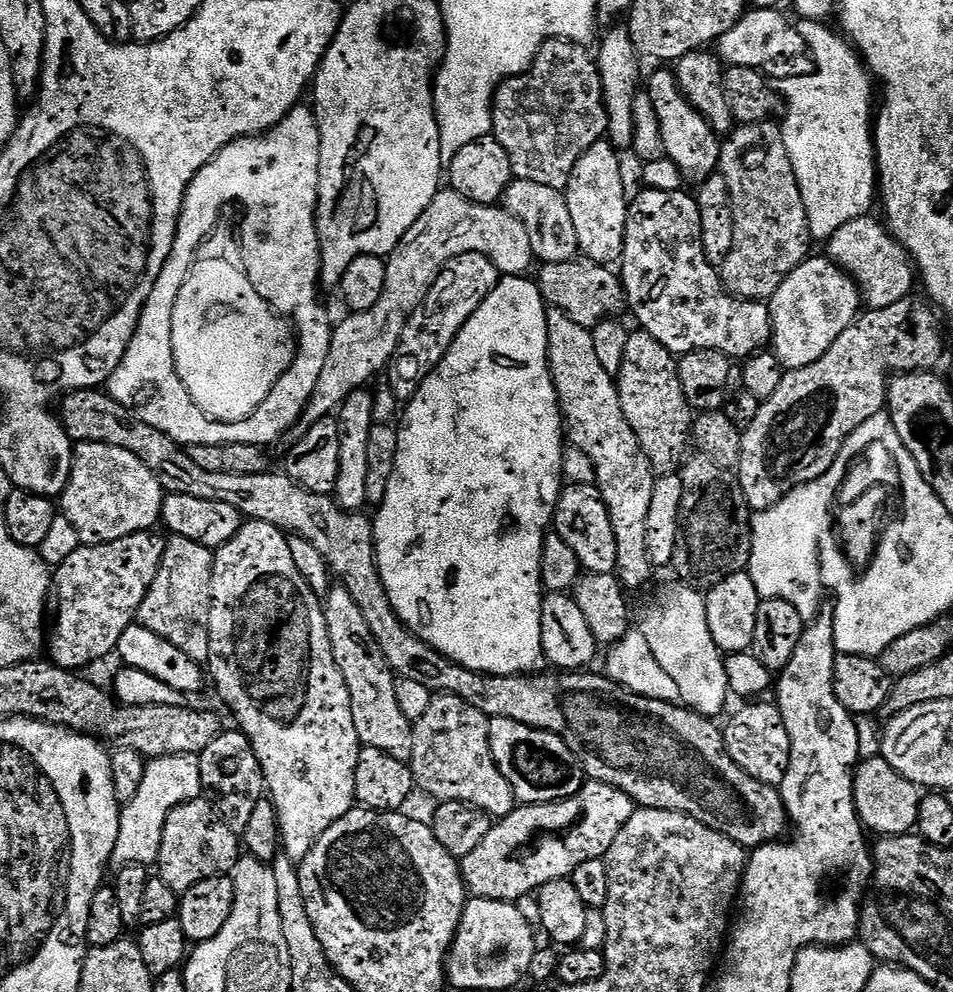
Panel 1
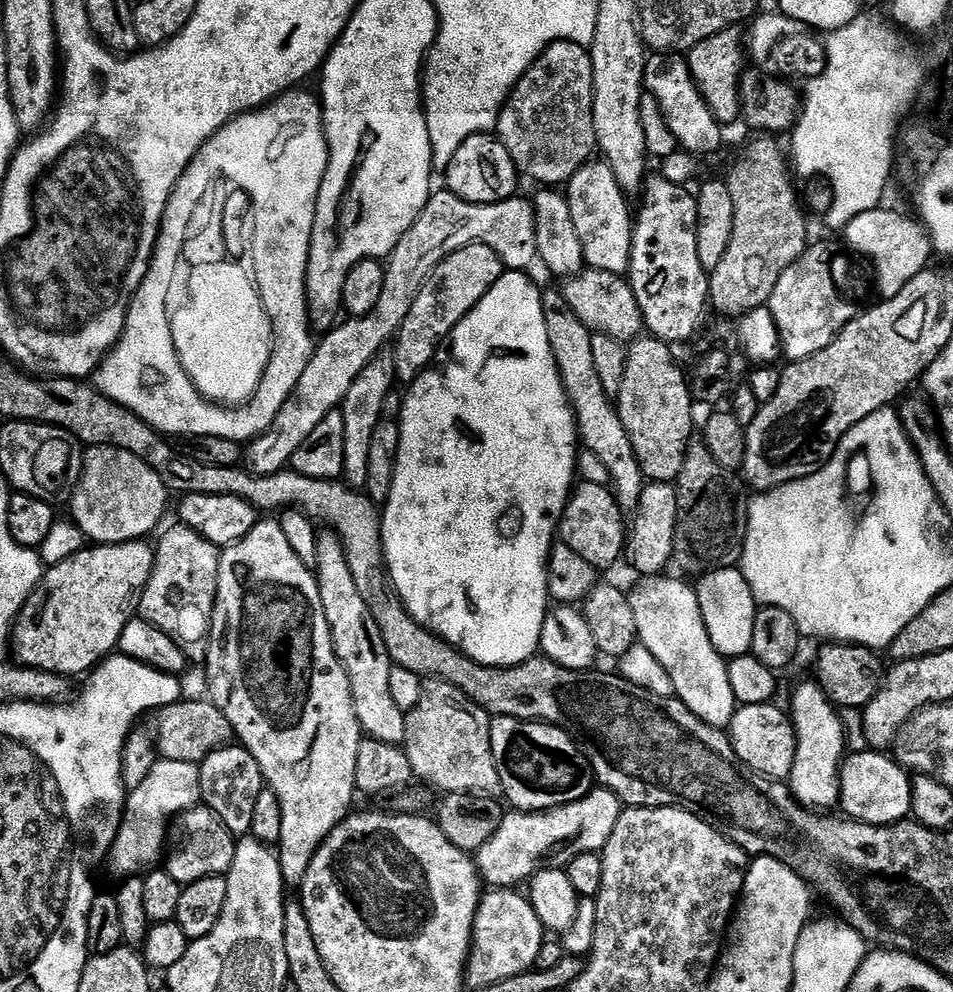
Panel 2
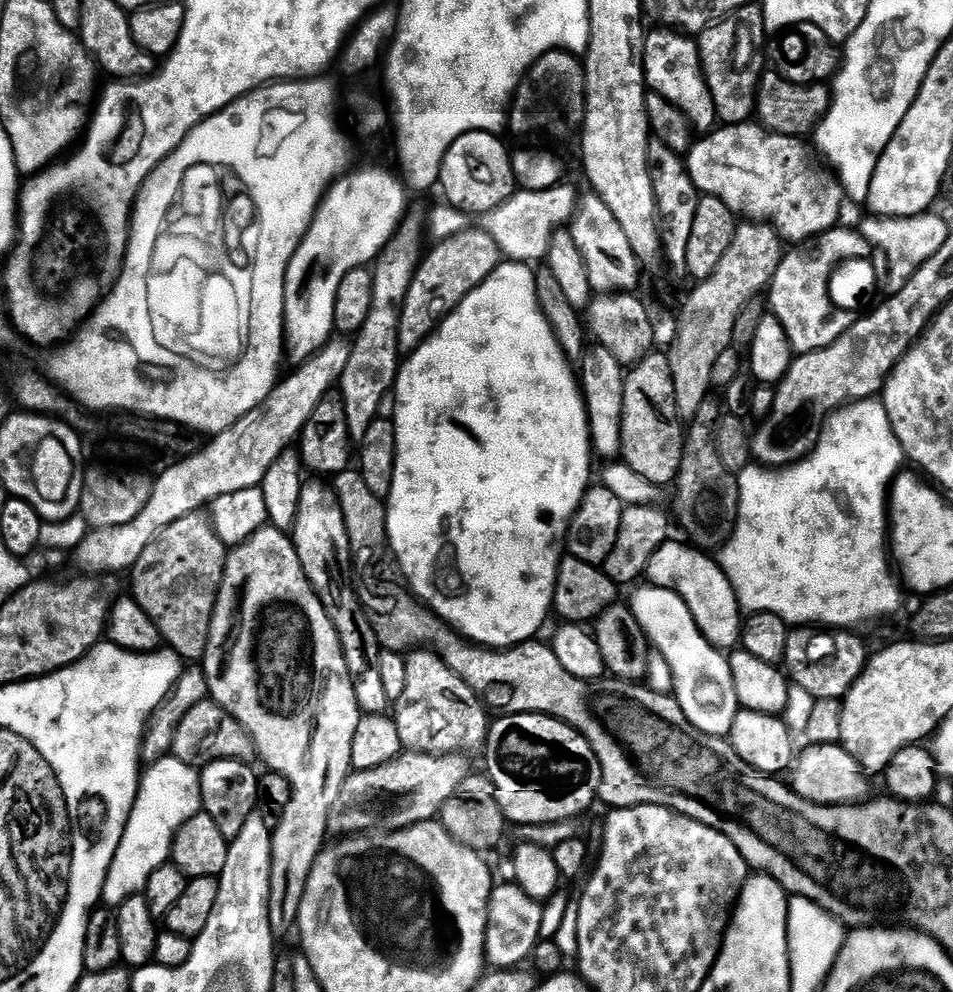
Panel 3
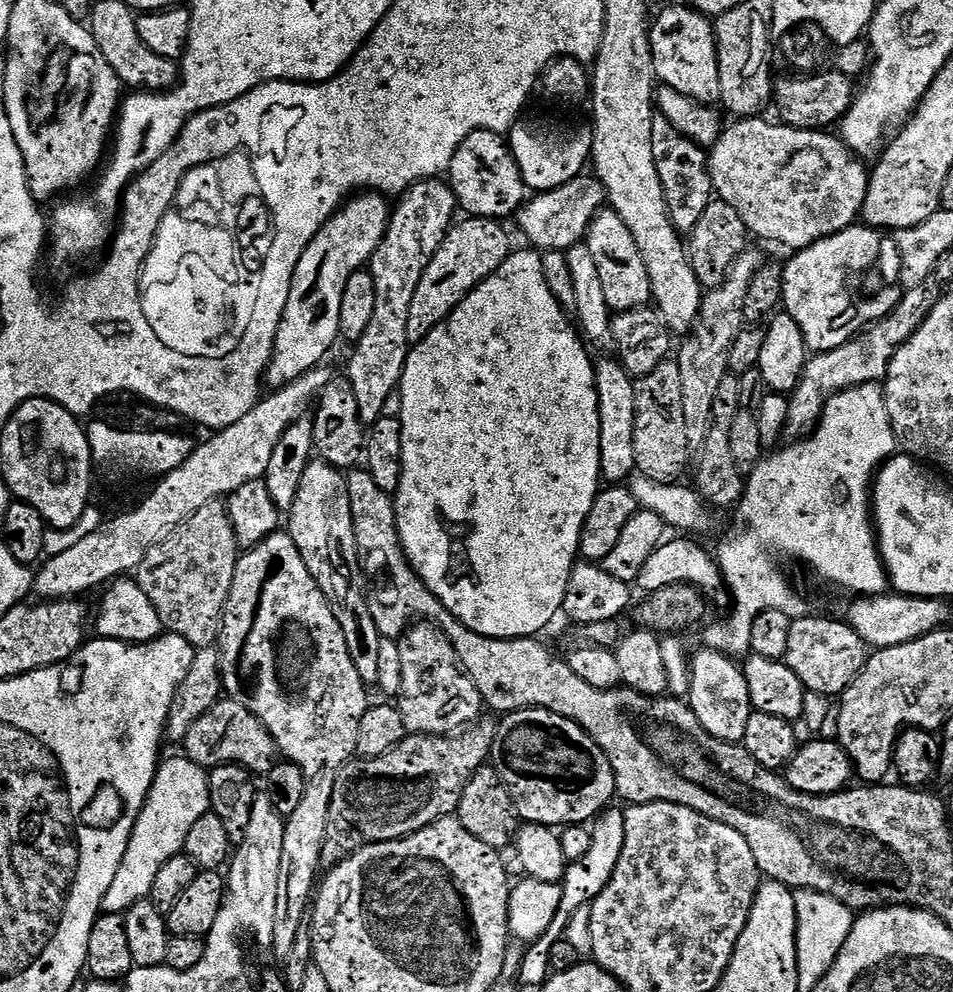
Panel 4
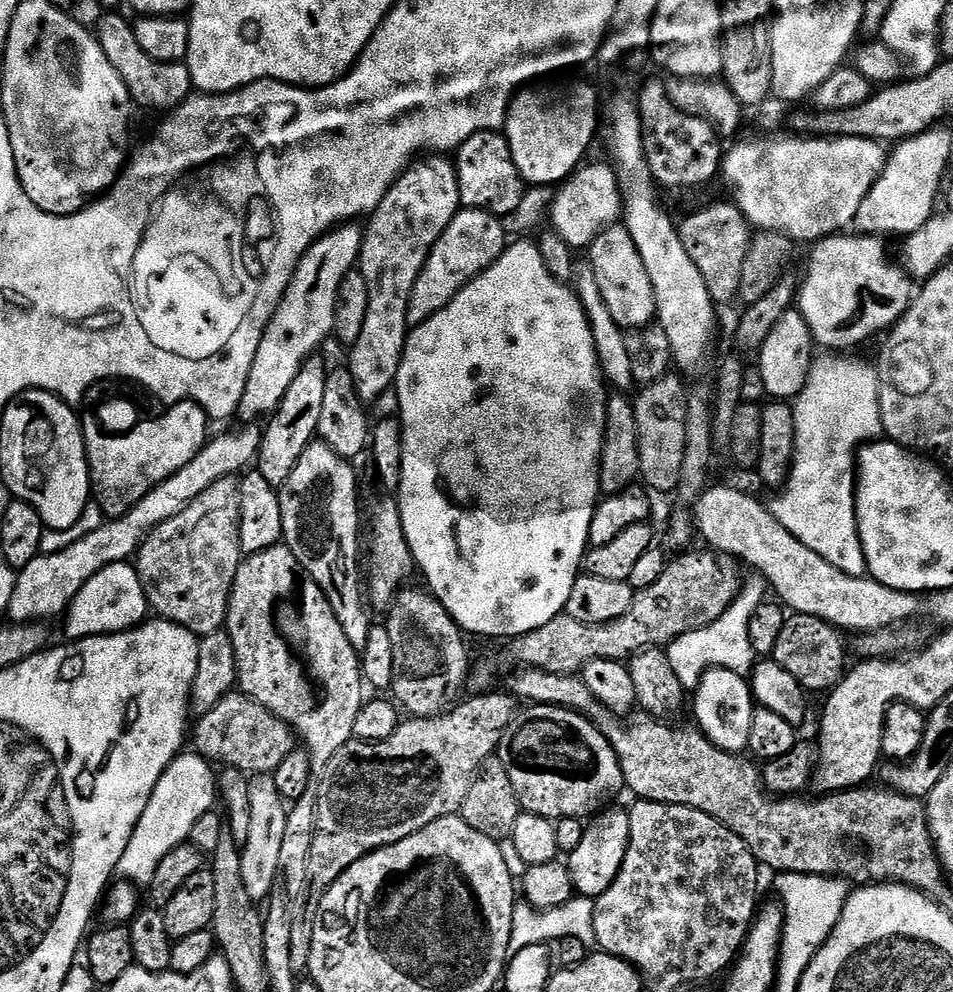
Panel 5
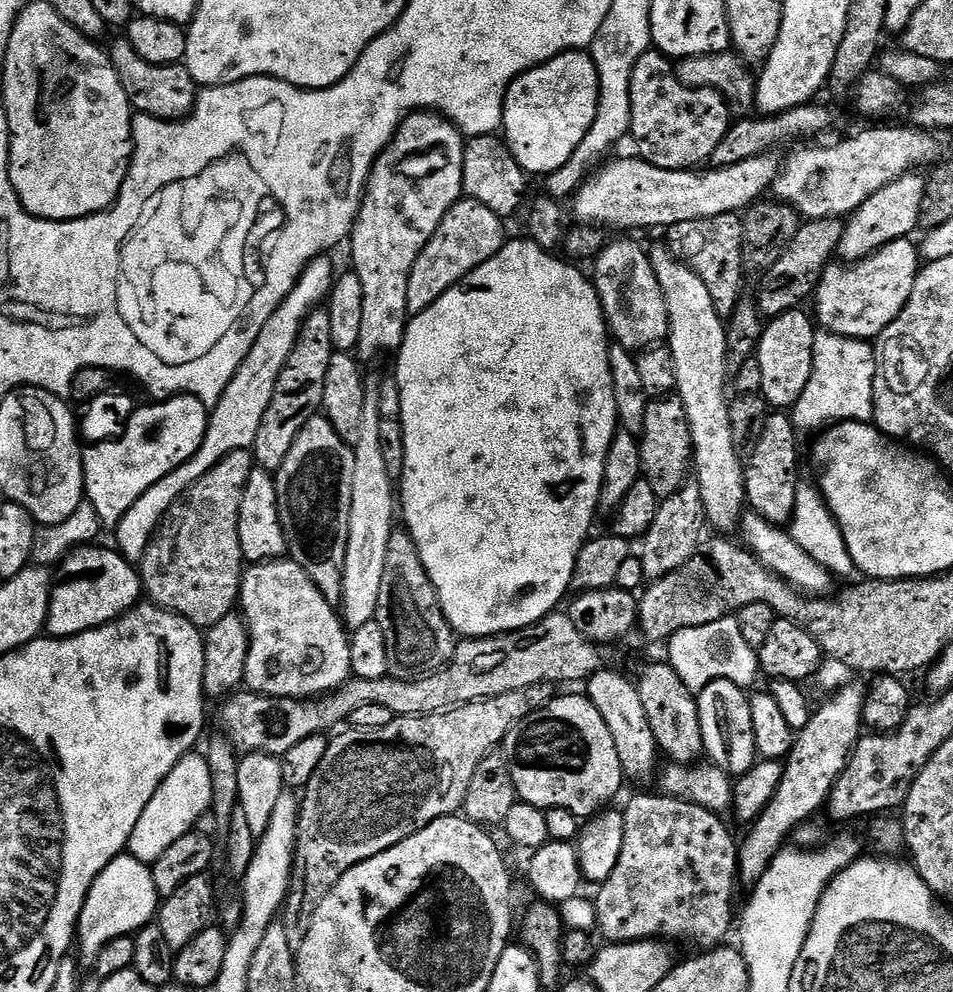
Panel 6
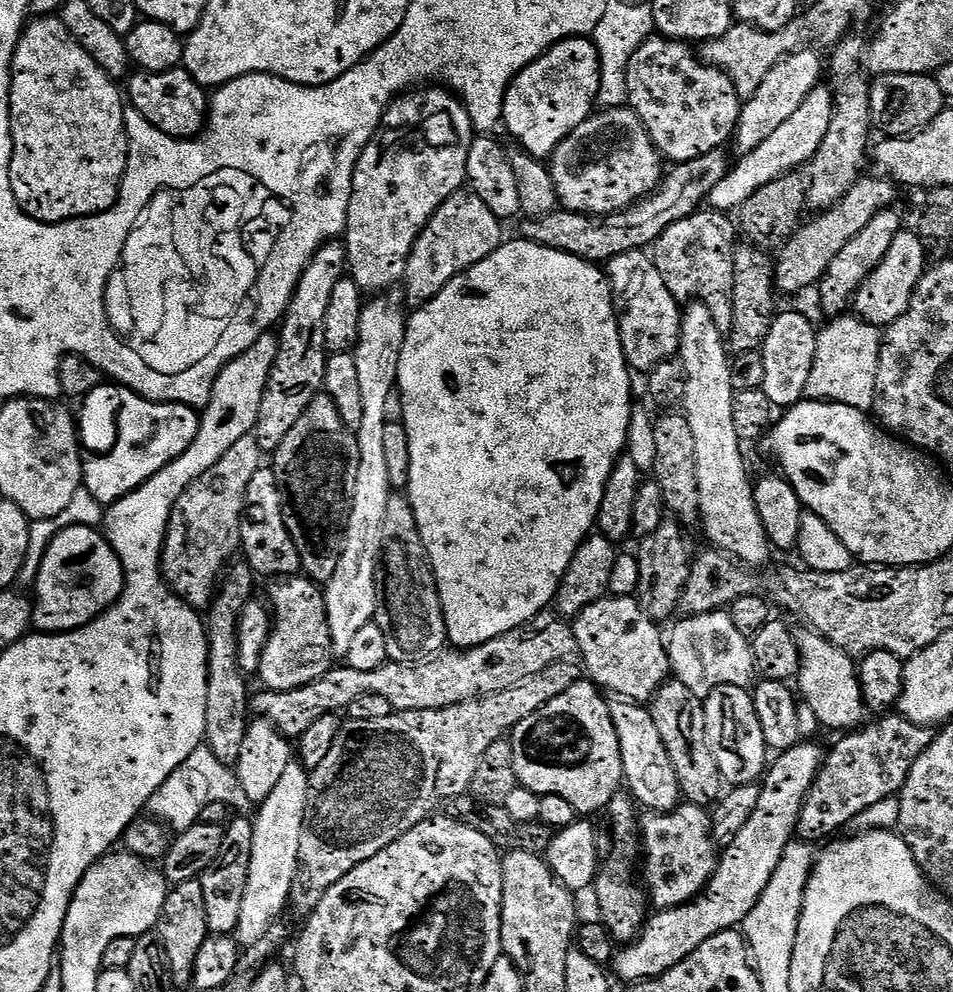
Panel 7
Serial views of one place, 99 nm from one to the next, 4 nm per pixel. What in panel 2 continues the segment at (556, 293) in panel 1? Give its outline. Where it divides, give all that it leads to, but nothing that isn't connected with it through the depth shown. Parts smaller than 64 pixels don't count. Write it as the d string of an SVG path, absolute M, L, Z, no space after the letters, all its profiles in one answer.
M588 268L565 284L568 285L563 285L562 291L566 302L570 302L570 310L574 310L578 318L582 318L582 322L593 334L631 342L645 331L644 311L638 306L632 285L624 276Z

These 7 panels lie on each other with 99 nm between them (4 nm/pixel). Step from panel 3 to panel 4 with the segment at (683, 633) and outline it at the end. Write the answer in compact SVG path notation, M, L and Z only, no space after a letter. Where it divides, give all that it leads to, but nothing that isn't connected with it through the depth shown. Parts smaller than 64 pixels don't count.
M703 651L697 656L693 655L690 660L690 687L687 695L690 707L700 725L711 736L726 744L740 744L746 734L746 722L754 711L741 665L722 652Z

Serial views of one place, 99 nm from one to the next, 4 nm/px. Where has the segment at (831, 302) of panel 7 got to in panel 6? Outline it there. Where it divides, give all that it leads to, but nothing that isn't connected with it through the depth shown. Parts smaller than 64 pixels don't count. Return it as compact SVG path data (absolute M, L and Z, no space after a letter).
M920 174L900 176L897 180L882 186L870 198L866 198L856 211L847 217L838 249L839 259L844 262L865 260L882 246L911 237L913 235L911 232L917 231L920 223L924 182L925 177Z

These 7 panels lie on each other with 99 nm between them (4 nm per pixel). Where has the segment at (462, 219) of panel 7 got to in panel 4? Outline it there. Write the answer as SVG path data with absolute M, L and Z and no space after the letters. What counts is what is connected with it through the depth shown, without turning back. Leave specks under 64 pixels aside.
M464 218L461 224L460 221L453 223L448 229L418 282L418 290L414 290L408 318L409 341L426 339L430 330L444 323L468 293L473 292L487 276L494 274L498 266L502 266L510 251L508 232L504 226L498 220Z

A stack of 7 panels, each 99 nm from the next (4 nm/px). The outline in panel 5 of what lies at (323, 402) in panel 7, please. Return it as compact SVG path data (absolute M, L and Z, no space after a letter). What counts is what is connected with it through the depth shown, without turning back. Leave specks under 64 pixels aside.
M314 440L303 450L300 455L300 460L294 466L294 470L290 474L290 478L285 480L283 484L279 485L278 495L280 498L280 510L282 512L282 534L284 535L283 543L292 551L294 558L300 563L301 568L304 569L308 579L313 580L315 584L322 590L324 599L327 600L329 606L334 610L334 624L339 631L346 634L346 638L350 642L350 646L354 646L357 650L362 650L366 646L366 638L368 637L368 630L370 621L368 621L368 612L364 609L364 596L360 593L360 580L352 573L352 567L356 564L356 538L358 536L358 528L360 526L362 516L358 514L360 508L356 498L356 472L352 469L353 465L349 461L342 459L342 457L334 454L334 450L330 450L328 446L321 440Z

